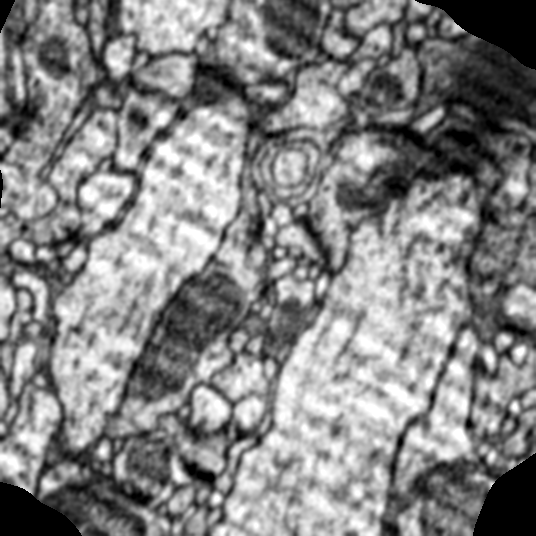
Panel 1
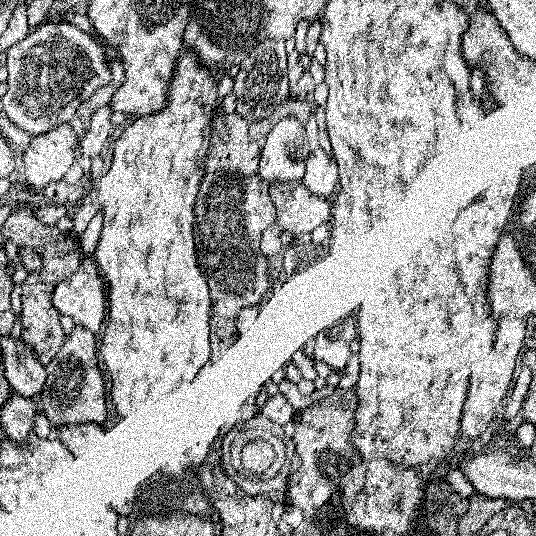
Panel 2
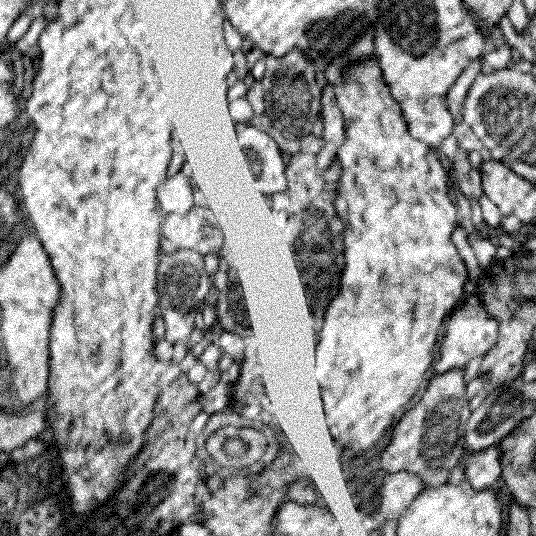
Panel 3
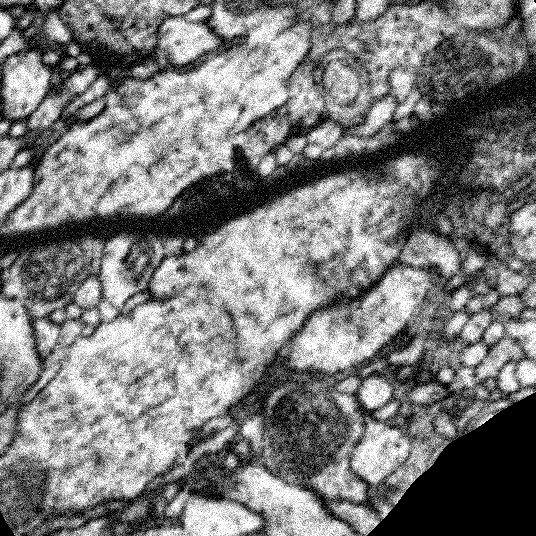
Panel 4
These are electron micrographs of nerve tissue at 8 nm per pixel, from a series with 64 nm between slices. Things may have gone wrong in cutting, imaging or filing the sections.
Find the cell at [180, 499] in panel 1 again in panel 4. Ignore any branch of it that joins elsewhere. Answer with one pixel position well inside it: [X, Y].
[91, 290]

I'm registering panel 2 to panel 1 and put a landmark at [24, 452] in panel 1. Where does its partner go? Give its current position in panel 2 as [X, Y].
[155, 52]

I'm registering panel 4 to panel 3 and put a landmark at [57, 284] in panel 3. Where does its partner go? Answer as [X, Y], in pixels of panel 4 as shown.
[313, 323]

